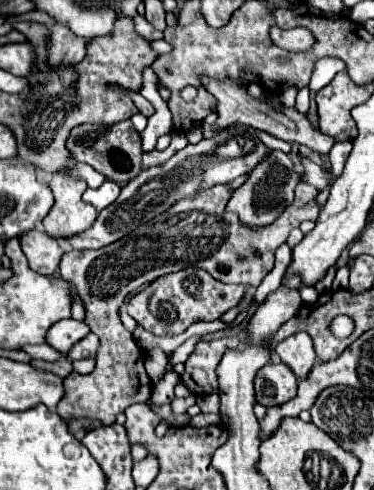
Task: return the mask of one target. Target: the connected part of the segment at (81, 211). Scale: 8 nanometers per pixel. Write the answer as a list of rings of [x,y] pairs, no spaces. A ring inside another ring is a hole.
[[[55,173],[49,187],[55,195],[55,205],[43,219],[45,233],[57,239],[73,237],[79,231],[87,231],[93,225],[93,219],[97,219],[95,207],[81,199],[83,191],[87,189],[87,183]]]

